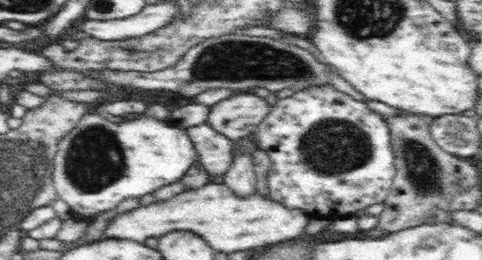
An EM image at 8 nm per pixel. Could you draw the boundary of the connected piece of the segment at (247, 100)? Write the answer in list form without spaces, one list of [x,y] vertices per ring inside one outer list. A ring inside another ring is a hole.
[[[252,91],[239,92],[211,105],[206,123],[235,142],[253,133],[270,108],[266,99],[257,97]]]

